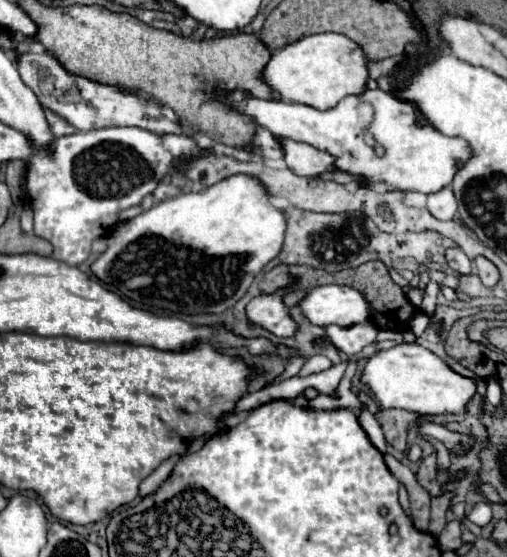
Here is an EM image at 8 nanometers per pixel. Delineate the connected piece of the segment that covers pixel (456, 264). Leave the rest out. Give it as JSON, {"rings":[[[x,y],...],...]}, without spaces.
{"rings":[[[448,249],[446,251],[446,261],[460,275],[470,275],[472,273],[472,261],[464,255],[462,249]]]}

